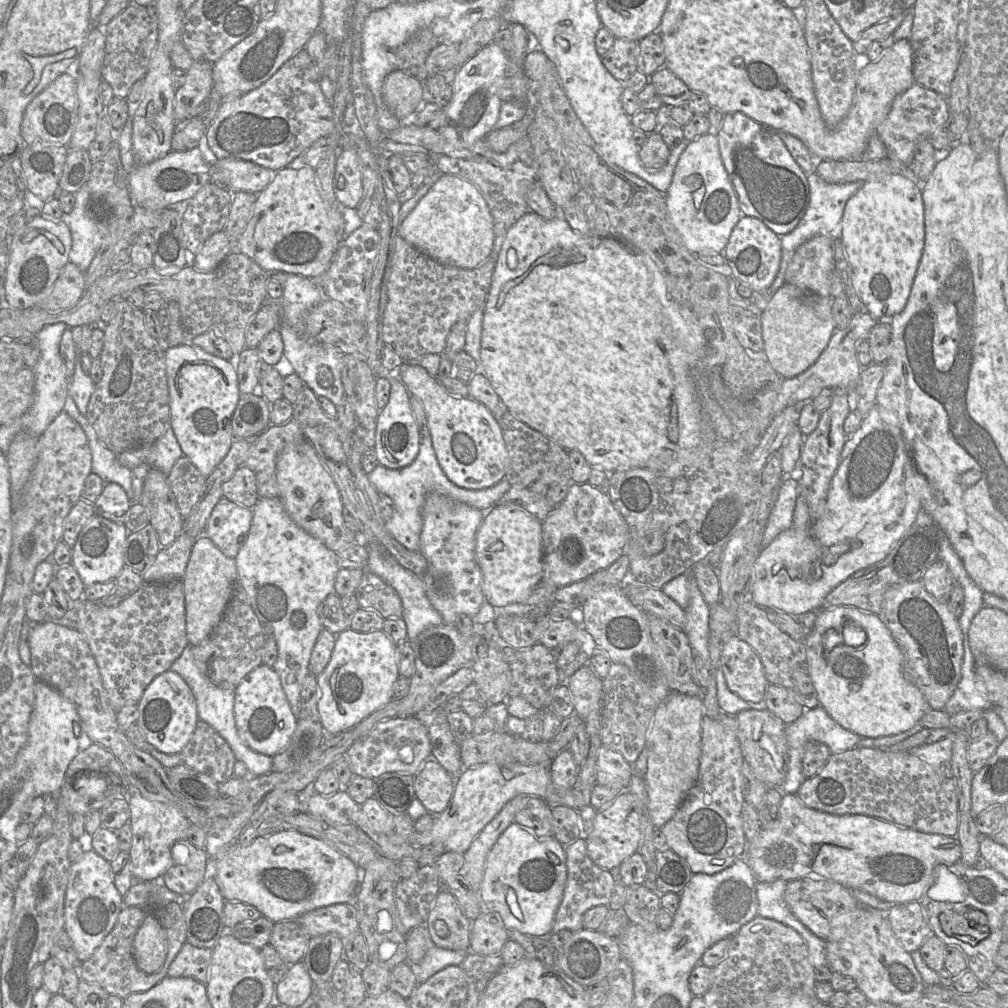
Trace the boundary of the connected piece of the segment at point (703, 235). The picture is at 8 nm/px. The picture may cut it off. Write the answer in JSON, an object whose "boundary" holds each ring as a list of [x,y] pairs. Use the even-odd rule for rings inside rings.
{"boundary":[[[710,131],[689,141],[676,165],[666,203],[672,222],[690,252],[724,250],[734,226],[744,215],[724,168],[715,132]]]}

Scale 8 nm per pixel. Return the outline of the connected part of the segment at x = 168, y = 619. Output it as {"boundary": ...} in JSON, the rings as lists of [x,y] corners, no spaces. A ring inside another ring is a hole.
{"boundary":[[[182,579],[145,582],[117,606],[106,607],[82,597],[75,600],[78,614],[77,630],[85,637],[99,668],[111,707],[118,713],[123,707],[138,705],[152,680],[169,670],[188,645],[186,635],[185,596]]]}

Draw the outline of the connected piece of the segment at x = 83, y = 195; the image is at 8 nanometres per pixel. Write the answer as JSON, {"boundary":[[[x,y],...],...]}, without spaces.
{"boundary":[[[83,185],[75,193],[75,205],[63,220],[69,227],[72,236],[72,247],[69,261],[85,272],[102,244],[102,235],[97,222],[90,216],[91,193],[88,186]]]}

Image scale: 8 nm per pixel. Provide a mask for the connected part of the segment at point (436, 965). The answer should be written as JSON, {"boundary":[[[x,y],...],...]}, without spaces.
{"boundary":[[[432,945],[420,962],[410,966],[418,984],[421,984],[447,966],[462,964],[469,952],[470,950],[449,950]]]}

